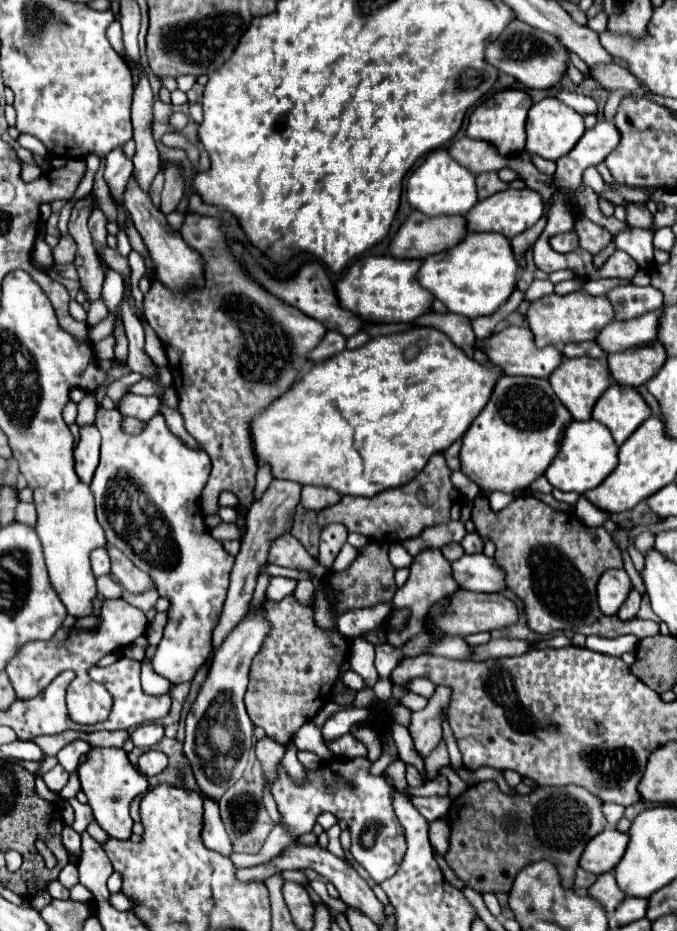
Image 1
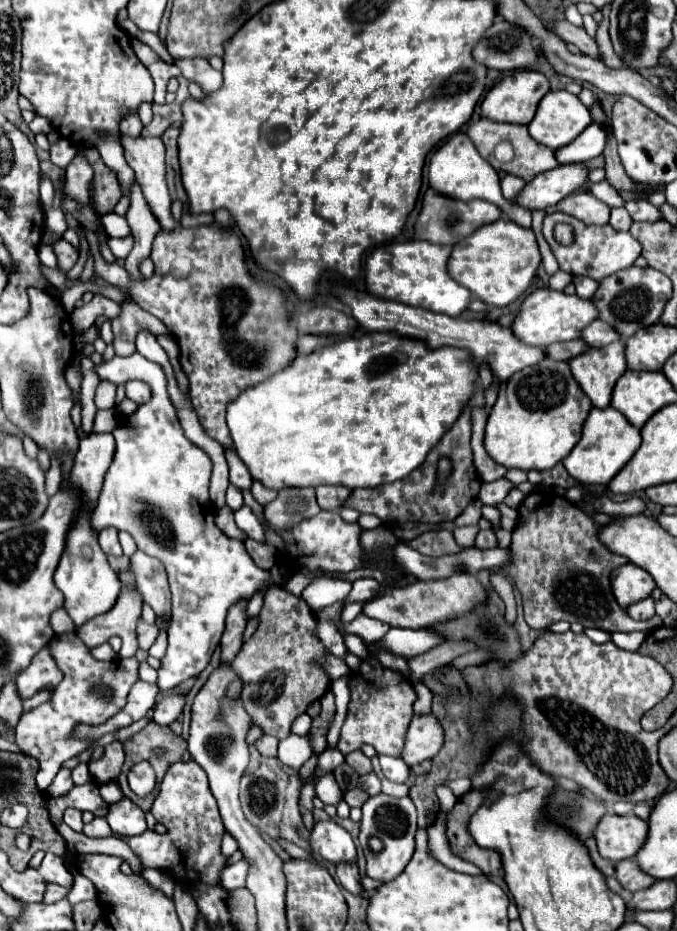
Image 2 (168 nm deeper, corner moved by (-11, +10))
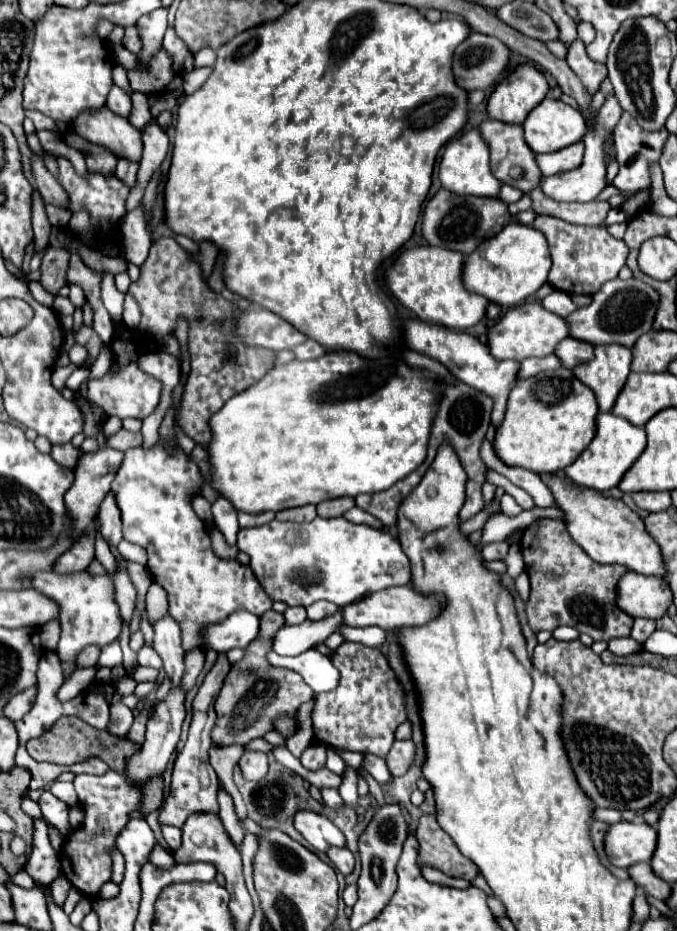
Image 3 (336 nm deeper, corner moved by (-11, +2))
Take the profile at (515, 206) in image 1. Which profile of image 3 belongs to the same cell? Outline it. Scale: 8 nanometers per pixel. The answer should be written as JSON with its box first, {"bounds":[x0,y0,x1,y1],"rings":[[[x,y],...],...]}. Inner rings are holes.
{"bounds":[541,94,623,202],"rings":[[[609,94],[603,102],[603,106],[597,112],[597,124],[593,126],[593,130],[589,134],[585,134],[583,144],[585,144],[585,156],[581,166],[569,170],[569,172],[561,172],[549,178],[543,178],[541,188],[547,196],[551,196],[553,200],[559,202],[591,202],[597,198],[597,194],[607,186],[607,160],[609,160],[609,140],[613,138],[613,130],[619,122],[623,114],[623,108],[619,106],[619,100]]]}

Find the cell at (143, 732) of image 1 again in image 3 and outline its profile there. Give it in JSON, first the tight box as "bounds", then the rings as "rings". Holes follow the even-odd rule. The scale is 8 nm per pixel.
{"bounds":[183,650,205,692],"rings":[[[189,650],[185,656],[185,674],[183,674],[183,690],[189,692],[195,686],[197,676],[203,670],[203,662],[205,662],[205,650]]]}

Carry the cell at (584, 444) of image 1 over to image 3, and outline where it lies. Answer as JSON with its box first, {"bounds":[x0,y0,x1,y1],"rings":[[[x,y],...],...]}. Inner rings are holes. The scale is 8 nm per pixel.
{"bounds":[565,412,647,492],"rings":[[[611,412],[599,414],[597,416],[597,434],[595,434],[593,442],[571,466],[565,468],[565,474],[567,474],[567,478],[571,478],[571,482],[575,482],[579,486],[593,488],[597,492],[605,492],[609,488],[615,488],[621,482],[623,474],[631,468],[631,464],[645,450],[645,444],[647,444],[647,438],[645,438],[643,428],[631,426],[631,422],[627,422],[625,418],[619,418]]]}

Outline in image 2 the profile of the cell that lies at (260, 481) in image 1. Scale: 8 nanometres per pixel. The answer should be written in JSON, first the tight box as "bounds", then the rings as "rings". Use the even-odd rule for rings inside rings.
{"bounds":[251,482,277,506],"rings":[[[253,482],[251,494],[253,494],[253,498],[255,498],[261,506],[269,504],[269,502],[271,502],[271,500],[275,500],[275,496],[277,496],[277,492],[275,492],[275,490],[267,490],[267,486],[263,486],[261,482]]]}

